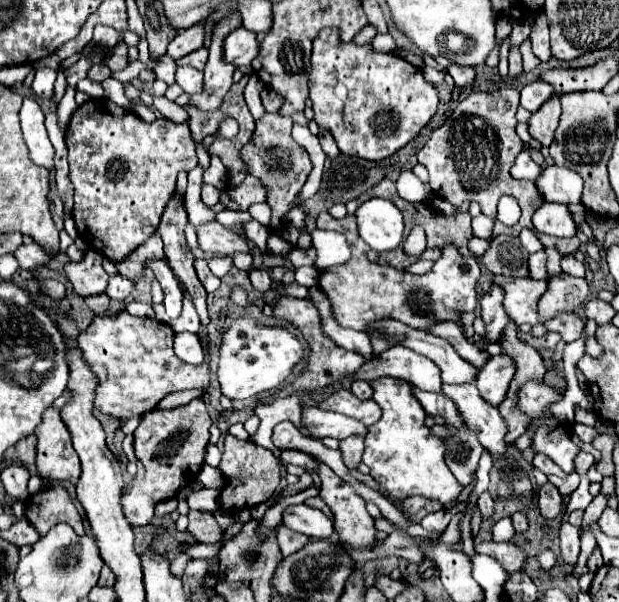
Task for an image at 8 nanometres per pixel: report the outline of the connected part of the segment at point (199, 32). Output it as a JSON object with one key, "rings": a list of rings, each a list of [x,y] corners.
{"rings":[[[202,19],[200,23],[192,25],[190,29],[180,31],[180,33],[170,41],[170,45],[168,45],[168,55],[170,55],[172,59],[178,59],[178,57],[184,57],[184,55],[200,49],[200,47],[204,45],[204,35],[206,35],[206,33],[204,33],[204,25],[206,25],[206,21]]]}

